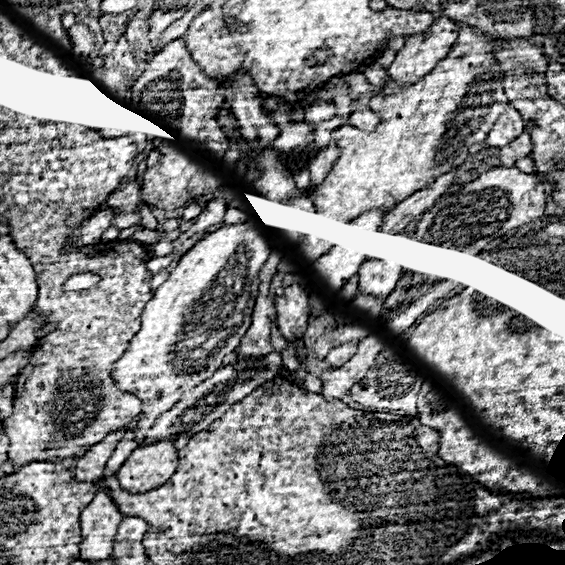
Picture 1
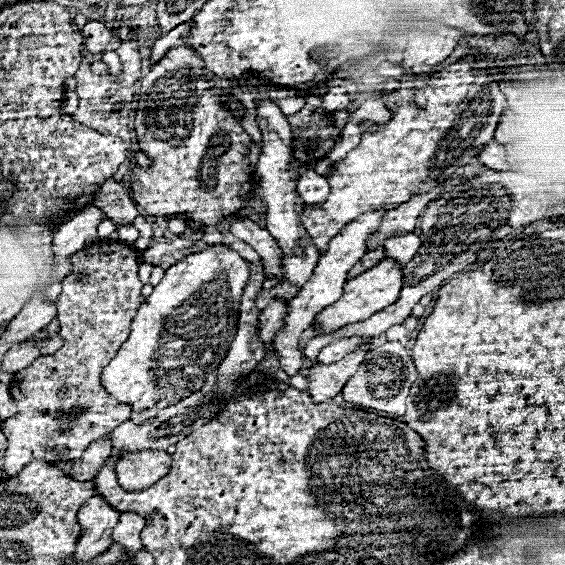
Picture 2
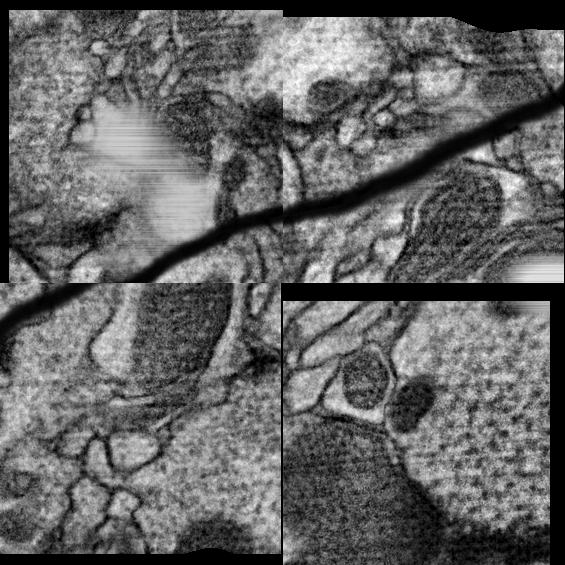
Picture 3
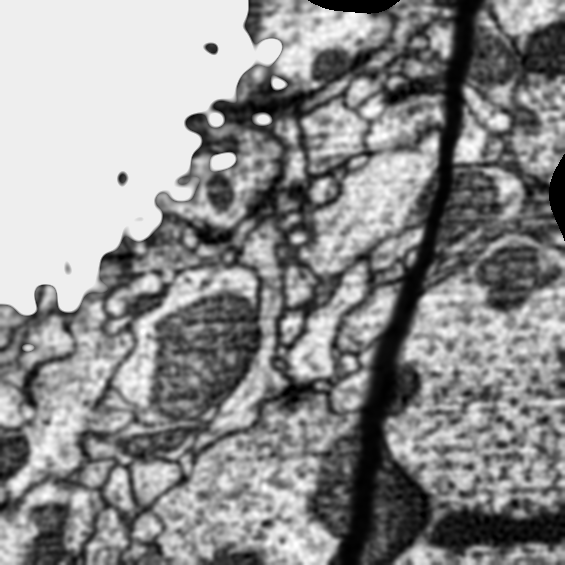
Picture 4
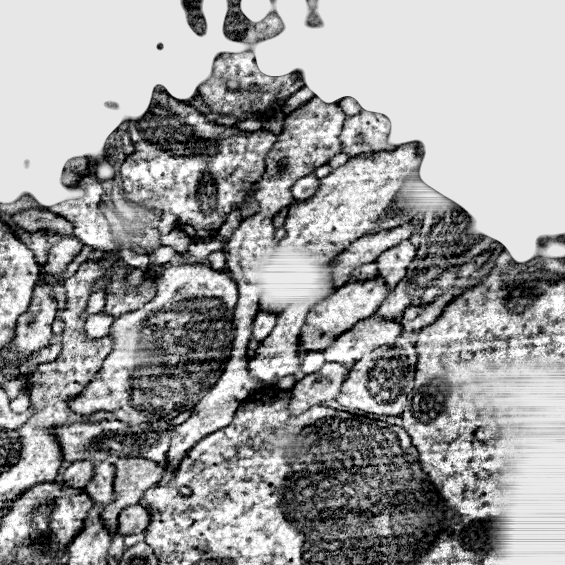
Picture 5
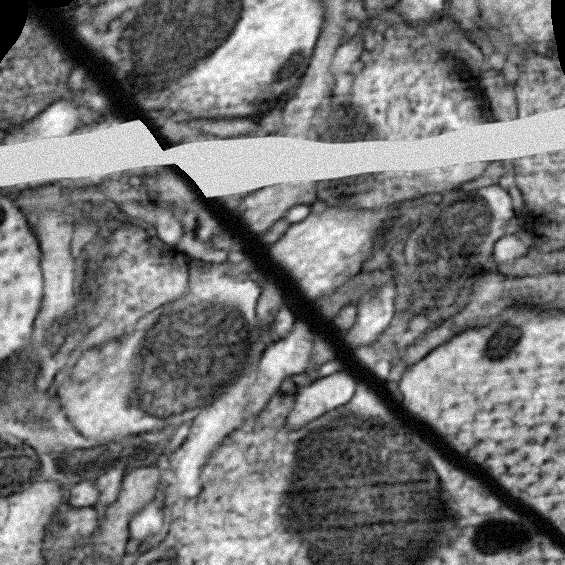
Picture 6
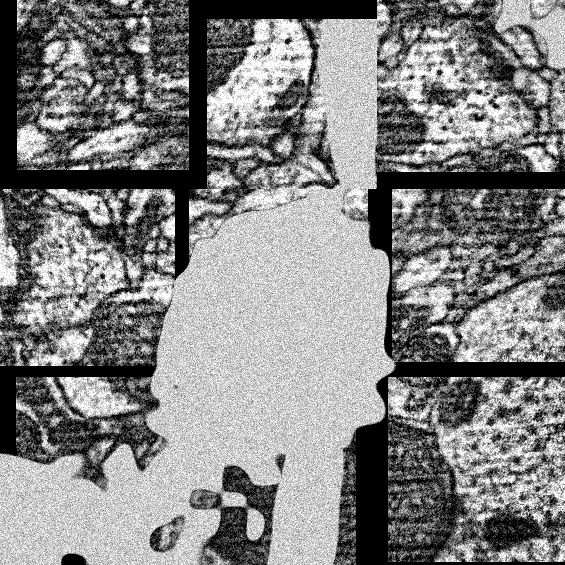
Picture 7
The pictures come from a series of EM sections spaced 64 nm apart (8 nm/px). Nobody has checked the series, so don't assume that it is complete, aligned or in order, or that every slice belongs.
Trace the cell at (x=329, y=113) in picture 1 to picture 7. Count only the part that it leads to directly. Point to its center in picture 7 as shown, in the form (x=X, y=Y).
(x=395, y=43)

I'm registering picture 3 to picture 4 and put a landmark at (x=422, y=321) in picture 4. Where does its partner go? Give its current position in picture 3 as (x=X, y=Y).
(x=429, y=332)

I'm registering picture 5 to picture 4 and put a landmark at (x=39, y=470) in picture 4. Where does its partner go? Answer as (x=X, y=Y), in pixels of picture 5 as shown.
(x=27, y=468)

